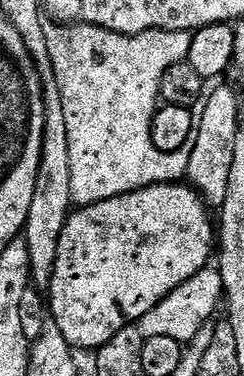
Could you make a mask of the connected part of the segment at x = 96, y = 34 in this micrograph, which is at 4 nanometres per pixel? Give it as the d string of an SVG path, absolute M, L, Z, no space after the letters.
M50 22L46 24L46 37L48 38L48 58L52 58L52 70L58 80L58 89L64 102L64 118L68 122L68 151L72 153L72 201L78 208L87 208L108 198L123 196L153 184L173 184L181 181L188 170L188 155L177 152L161 152L156 150L152 142L152 122L154 114L160 107L160 78L164 78L164 70L168 66L176 66L186 60L188 50L192 46L192 35L188 32L145 32L135 36L116 34L112 30L104 30L100 26L91 24L64 24Z

